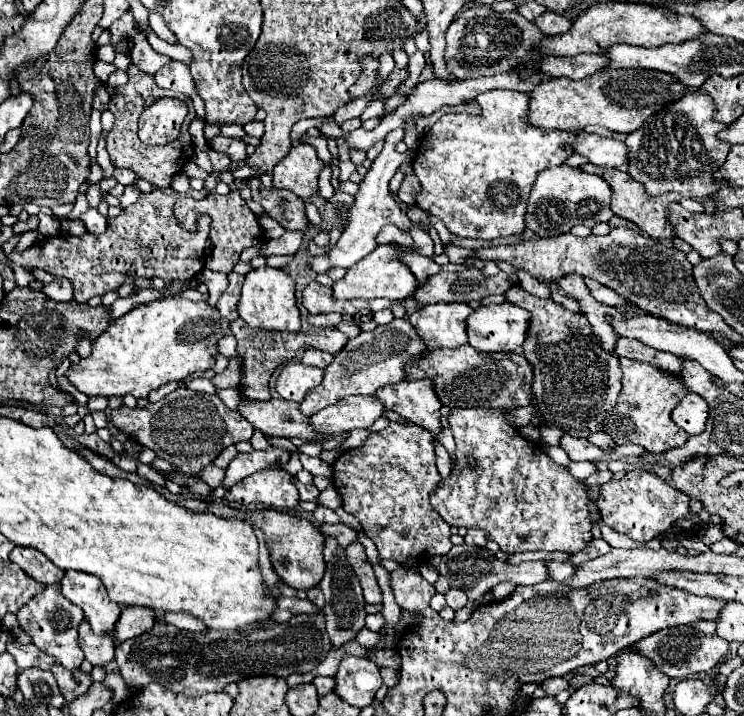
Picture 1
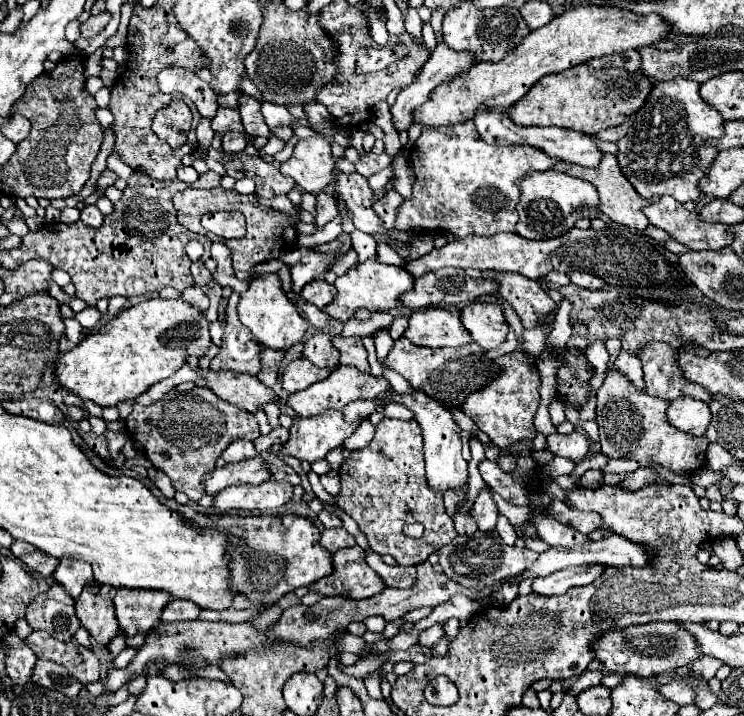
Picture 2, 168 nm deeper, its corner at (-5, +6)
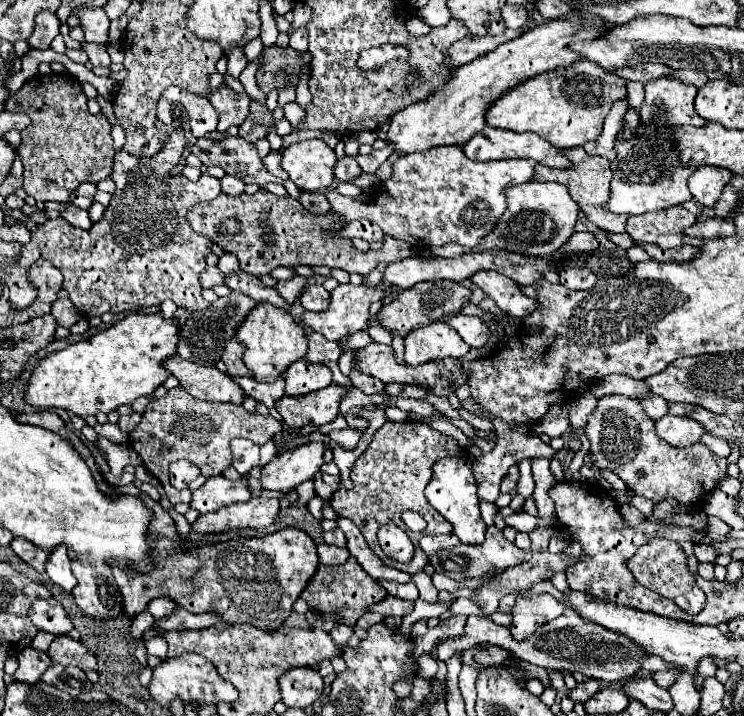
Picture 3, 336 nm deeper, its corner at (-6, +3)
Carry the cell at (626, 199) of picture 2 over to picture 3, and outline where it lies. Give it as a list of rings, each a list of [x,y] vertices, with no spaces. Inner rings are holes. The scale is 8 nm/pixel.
[[[574,147],[574,149],[566,149],[564,155],[568,159],[574,161],[572,169],[550,169],[544,165],[536,167],[536,177],[538,181],[558,181],[564,183],[572,195],[572,199],[580,205],[580,209],[586,213],[586,219],[590,223],[594,223],[596,227],[608,231],[608,233],[624,233],[626,231],[626,219],[628,215],[616,215],[610,211],[604,211],[604,203],[610,199],[610,181],[612,181],[612,169],[610,169],[610,161],[606,157],[592,157],[584,151],[584,147]]]

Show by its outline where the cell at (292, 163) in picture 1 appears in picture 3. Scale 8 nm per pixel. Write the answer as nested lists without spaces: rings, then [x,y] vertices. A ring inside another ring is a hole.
[[[322,139],[290,145],[282,155],[282,169],[302,191],[326,191],[334,183],[336,155]]]

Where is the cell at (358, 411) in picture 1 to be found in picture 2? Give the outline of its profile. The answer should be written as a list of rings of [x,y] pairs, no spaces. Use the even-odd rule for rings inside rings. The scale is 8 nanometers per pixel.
[[[325,412],[323,416],[311,416],[307,420],[295,418],[289,428],[289,440],[283,444],[281,454],[293,456],[299,462],[317,462],[327,456],[329,450],[343,446],[343,442],[355,432],[357,424],[347,424],[341,412]]]

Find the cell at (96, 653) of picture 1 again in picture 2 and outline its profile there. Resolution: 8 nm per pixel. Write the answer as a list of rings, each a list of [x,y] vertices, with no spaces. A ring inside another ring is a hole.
[[[99,584],[97,592],[89,592],[89,588],[83,588],[81,596],[75,598],[75,612],[81,620],[81,626],[93,636],[97,644],[107,646],[111,638],[119,634],[119,622],[115,618],[109,584]]]

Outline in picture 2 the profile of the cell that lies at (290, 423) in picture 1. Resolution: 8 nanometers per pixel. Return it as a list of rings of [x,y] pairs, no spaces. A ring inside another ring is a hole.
[[[199,368],[197,372],[205,380],[205,388],[209,388],[221,400],[227,400],[247,412],[255,412],[265,402],[275,400],[271,388],[261,384],[255,376],[235,372],[213,372],[211,368]]]

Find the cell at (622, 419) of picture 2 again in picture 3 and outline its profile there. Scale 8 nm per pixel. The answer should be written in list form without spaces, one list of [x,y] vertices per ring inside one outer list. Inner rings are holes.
[[[600,397],[596,409],[588,417],[586,435],[590,439],[592,465],[614,471],[622,477],[628,489],[652,499],[654,503],[674,497],[684,505],[700,505],[726,475],[728,461],[716,457],[704,443],[696,443],[692,447],[668,447],[668,443],[656,435],[654,421],[632,397]]]

